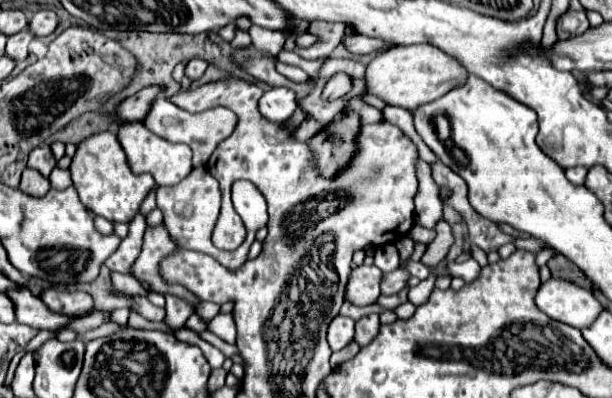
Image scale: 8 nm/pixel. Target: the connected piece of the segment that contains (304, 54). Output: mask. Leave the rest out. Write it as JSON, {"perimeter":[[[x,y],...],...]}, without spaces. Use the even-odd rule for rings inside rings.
{"perimeter":[[[311,22],[309,30],[313,30],[313,34],[317,34],[317,38],[321,38],[321,42],[317,42],[317,46],[313,46],[311,50],[295,50],[295,54],[299,54],[305,60],[317,60],[317,58],[329,58],[331,52],[339,46],[341,38],[345,36],[345,28],[339,22]]]}

